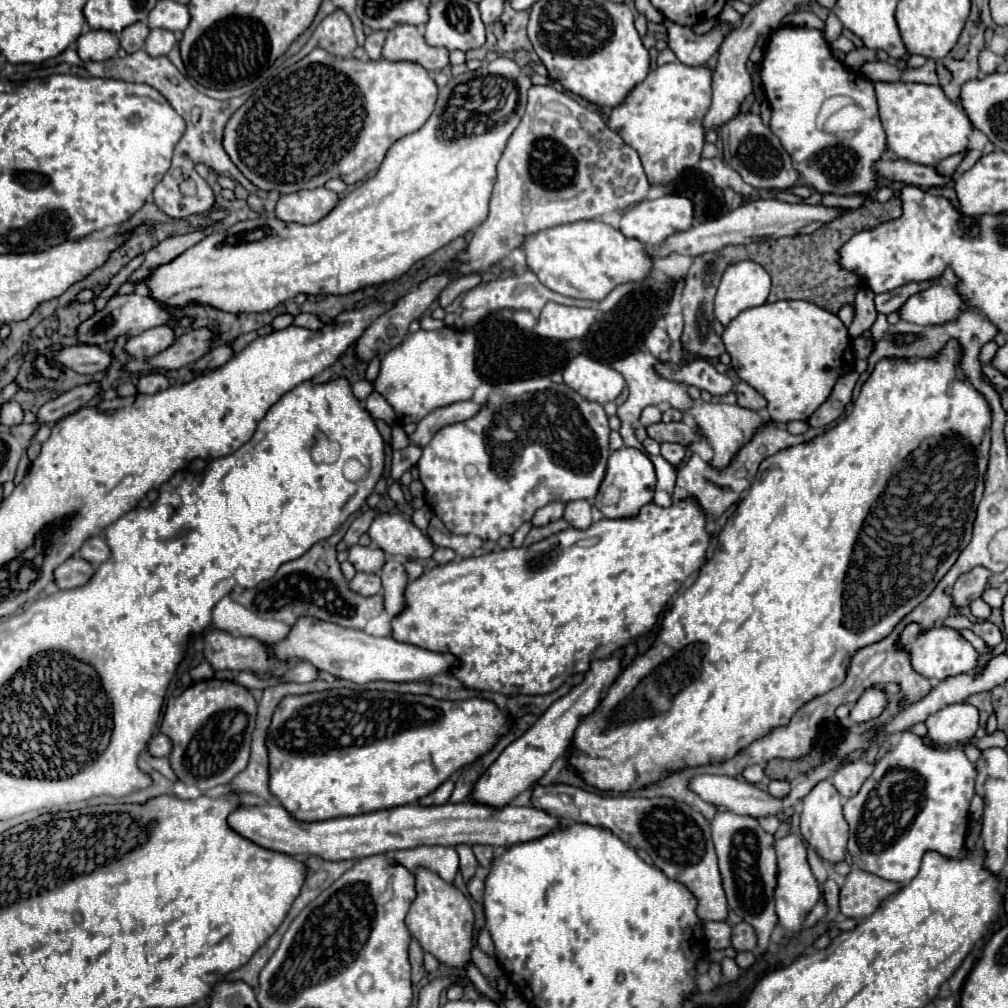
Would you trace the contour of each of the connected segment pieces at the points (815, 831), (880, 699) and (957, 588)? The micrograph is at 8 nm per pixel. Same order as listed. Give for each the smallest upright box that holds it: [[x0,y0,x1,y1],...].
[[801,780,847,862],[849,686,887,722],[953,568,991,608]]

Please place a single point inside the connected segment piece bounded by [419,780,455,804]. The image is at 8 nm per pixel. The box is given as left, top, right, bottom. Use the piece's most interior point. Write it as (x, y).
(441, 795)

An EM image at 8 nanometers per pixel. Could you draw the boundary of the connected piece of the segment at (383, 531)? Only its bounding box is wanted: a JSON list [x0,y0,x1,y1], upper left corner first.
[369,514,435,560]

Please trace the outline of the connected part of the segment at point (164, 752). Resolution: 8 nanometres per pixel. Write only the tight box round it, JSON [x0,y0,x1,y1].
[149,734,173,756]

